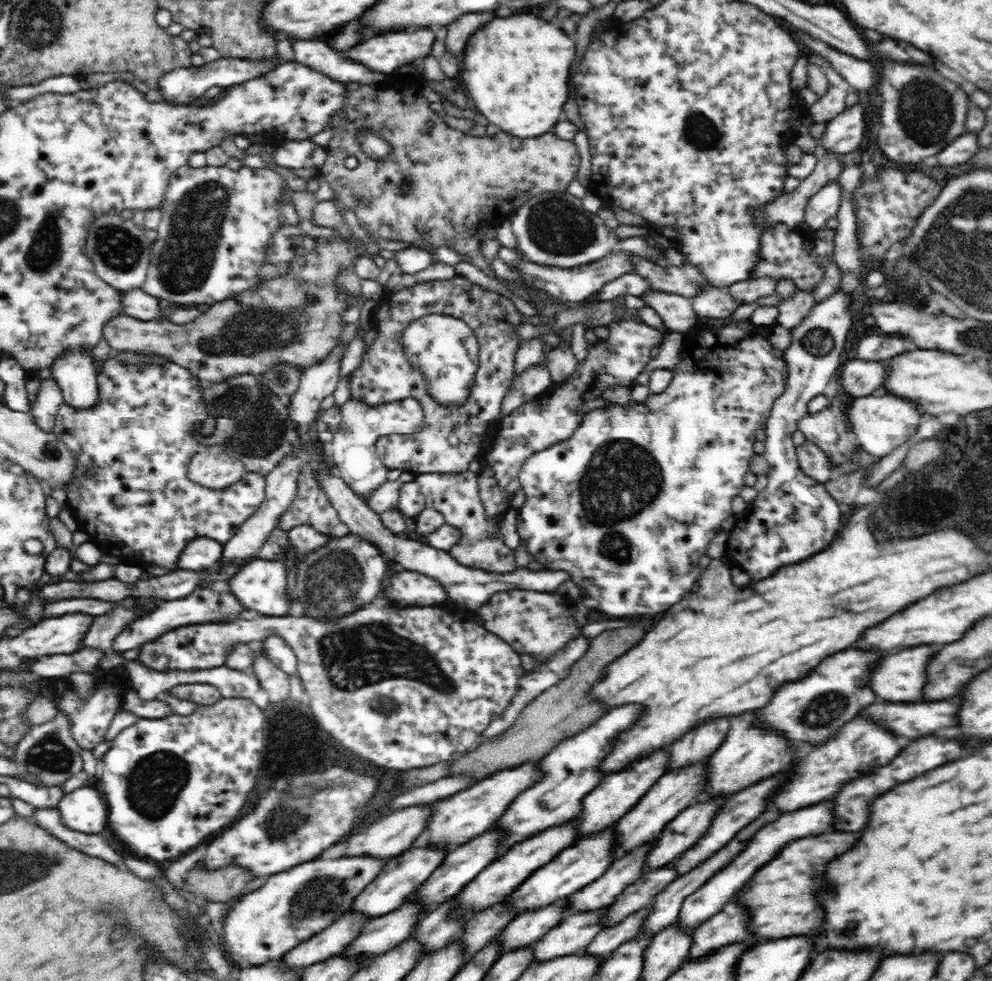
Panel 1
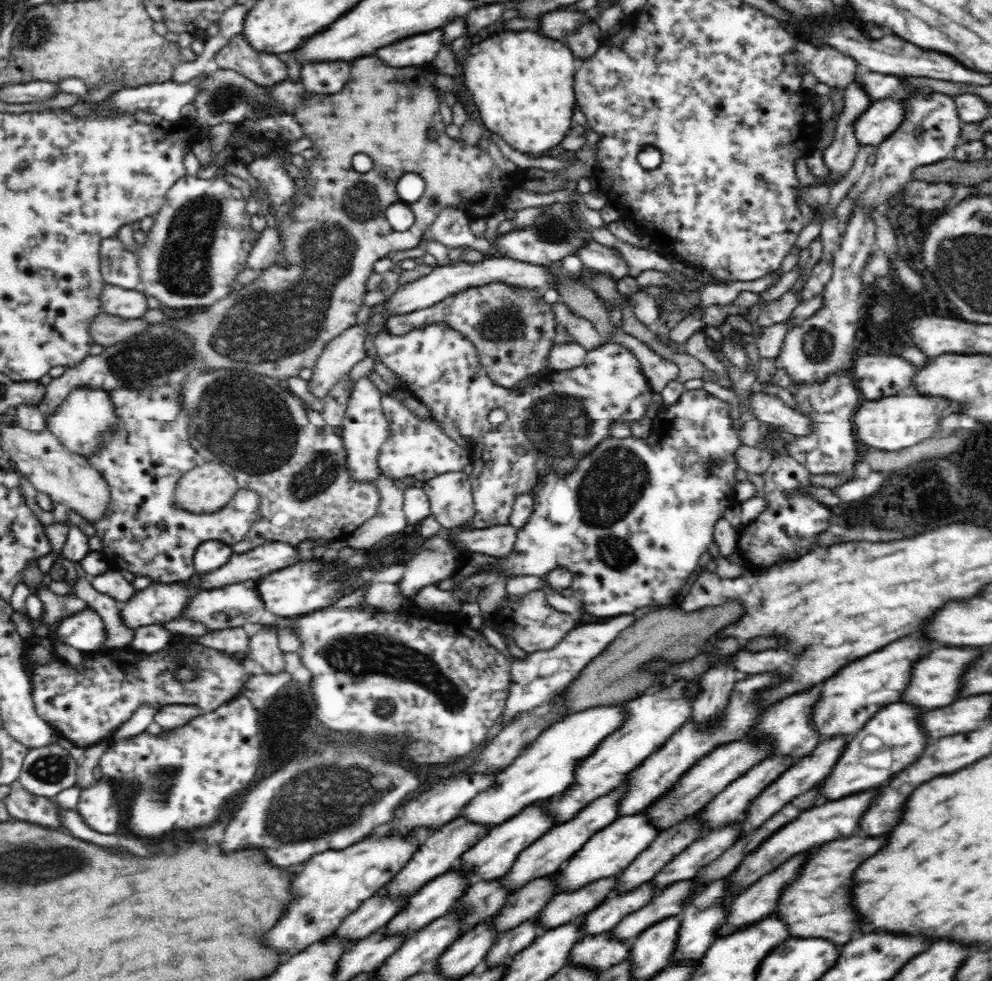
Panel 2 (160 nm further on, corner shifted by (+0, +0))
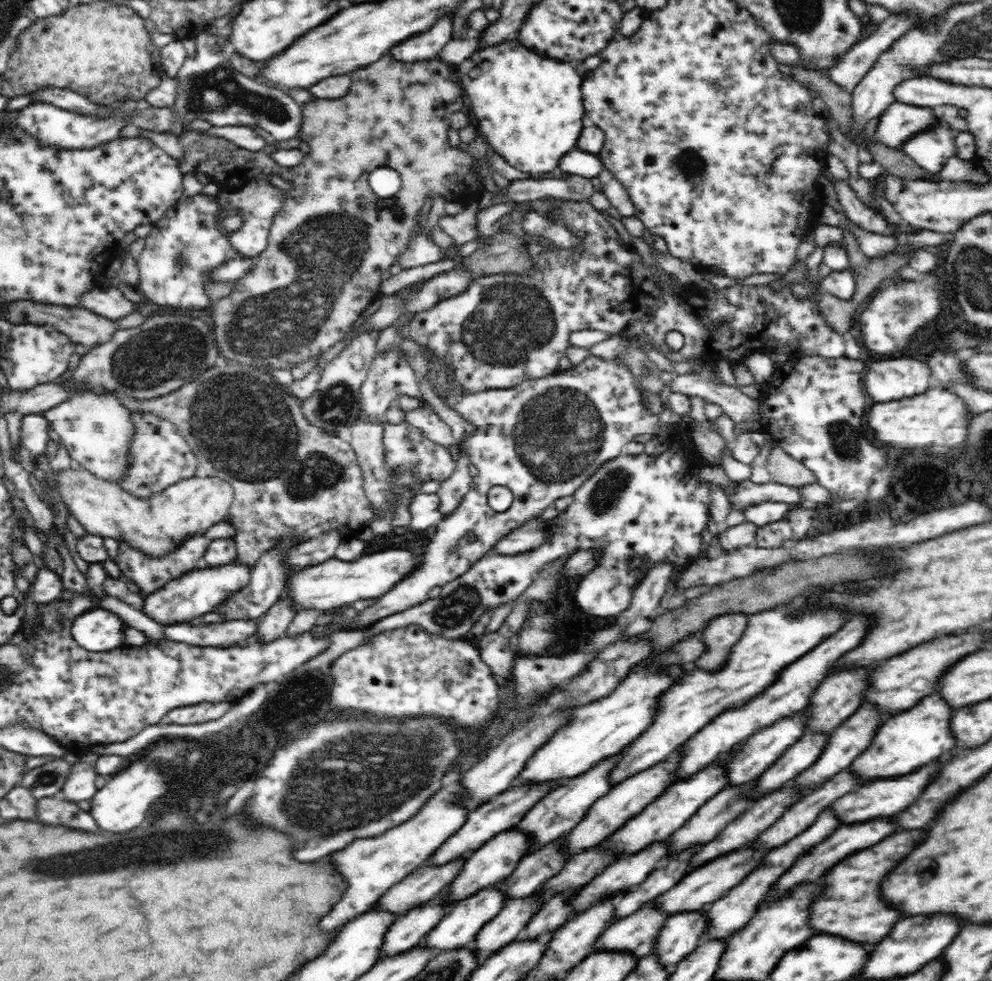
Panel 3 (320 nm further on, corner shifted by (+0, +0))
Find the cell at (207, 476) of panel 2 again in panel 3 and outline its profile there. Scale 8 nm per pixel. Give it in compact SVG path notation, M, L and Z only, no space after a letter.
M66 470L56 476L56 486L70 512L92 535L123 540L136 550L160 559L178 543L192 535L200 535L224 521L234 504L234 491L225 479L196 476L176 482L151 498L139 498L126 492L120 484L104 481L88 470Z

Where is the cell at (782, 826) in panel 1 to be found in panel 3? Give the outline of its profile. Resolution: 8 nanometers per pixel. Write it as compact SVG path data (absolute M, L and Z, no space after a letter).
M928 764L912 774L893 777L890 779L876 779L868 784L858 785L856 790L849 792L846 796L839 798L833 805L832 810L838 814L838 818L844 824L854 824L854 822L866 822L878 816L892 816L898 814L900 810L904 810L904 806L910 806L916 800L916 794L920 794L920 790L924 788L924 782L928 782L928 774L932 774L932 770L936 770L936 766Z

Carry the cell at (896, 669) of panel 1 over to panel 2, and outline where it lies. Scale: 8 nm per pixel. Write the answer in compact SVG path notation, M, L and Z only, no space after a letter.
M956 648L934 650L930 656L914 664L912 682L910 682L910 688L904 692L902 700L924 708L948 706L948 702L956 702L954 696L960 696L960 670L964 670L964 666L972 662L972 658L976 658L976 650L956 650Z

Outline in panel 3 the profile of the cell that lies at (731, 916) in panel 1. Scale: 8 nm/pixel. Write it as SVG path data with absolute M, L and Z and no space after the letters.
M870 820L870 822L864 822L864 824L850 824L850 826L842 824L838 828L838 832L828 842L824 840L824 844L818 844L818 848L810 850L806 856L801 856L796 864L792 865L787 870L787 873L784 873L778 879L778 882L763 900L764 904L782 897L785 893L788 893L790 888L794 888L796 884L820 882L820 874L824 874L824 870L828 870L828 866L836 866L836 862L840 862L840 858L846 858L848 854L852 854L852 850L866 850L868 846L874 846L876 842L880 842L882 838L892 836L894 832L898 832L896 826L892 826L892 822L884 822L884 820Z

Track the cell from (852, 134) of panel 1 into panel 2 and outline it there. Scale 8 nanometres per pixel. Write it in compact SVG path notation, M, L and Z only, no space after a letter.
M880 99L873 101L855 122L855 135L861 145L877 147L884 142L905 119L902 101Z

